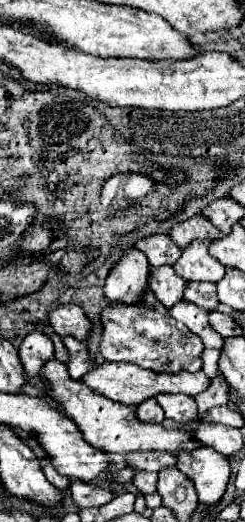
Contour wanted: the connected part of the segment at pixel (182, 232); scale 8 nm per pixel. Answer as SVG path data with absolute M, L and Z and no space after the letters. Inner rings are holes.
M196 215L184 223L174 225L174 229L170 231L170 239L180 247L188 247L192 241L204 241L204 243L212 243L216 239L220 239L222 233L208 223L208 219L204 215Z

